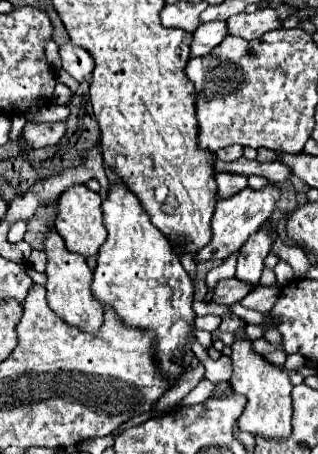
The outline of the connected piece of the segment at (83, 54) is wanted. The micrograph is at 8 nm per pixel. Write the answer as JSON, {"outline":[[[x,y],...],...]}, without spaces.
{"outline":[[[74,44],[60,46],[60,58],[62,58],[62,68],[76,82],[90,82],[92,70],[94,70],[94,60],[84,48],[78,48]]]}

